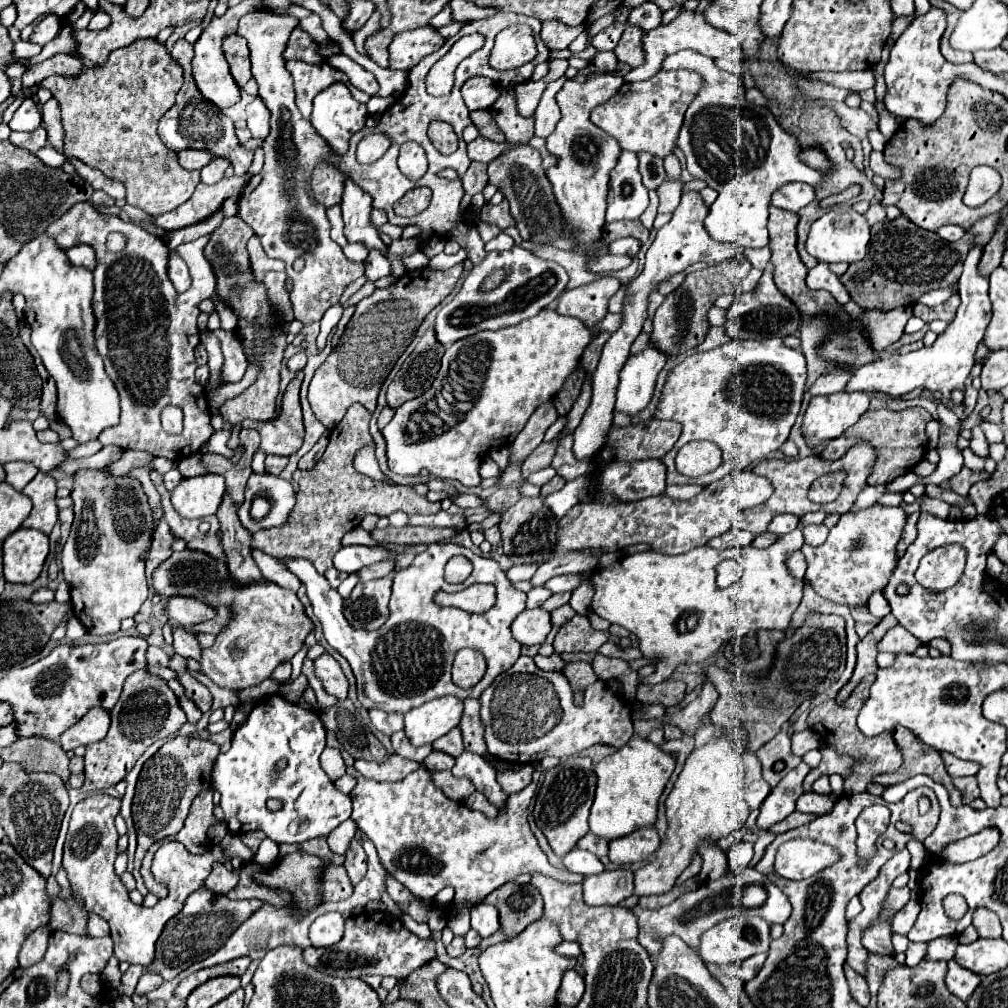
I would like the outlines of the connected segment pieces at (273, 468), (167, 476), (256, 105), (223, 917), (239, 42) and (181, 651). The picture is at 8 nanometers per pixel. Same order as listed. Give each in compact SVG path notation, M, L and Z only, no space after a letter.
M267 455L267 459L265 459L265 467L267 467L267 471L271 471L273 475L279 475L283 469L285 469L285 465L289 463L289 457L277 457L277 455Z
M177 468L171 469L163 475L163 482L165 487L171 491L184 479Z
M255 99L253 103L247 105L247 127L253 139L265 139L269 135L269 121L271 113L261 99Z
M197 889L193 891L187 901L185 907L179 911L179 915L175 915L175 919L167 921L167 927L163 929L161 937L157 939L157 947L155 947L155 959L151 965L143 967L143 965L131 965L125 973L123 973L123 995L133 995L133 989L139 981L139 977L147 971L151 973L159 973L163 979L173 979L177 977L183 969L191 967L197 961L207 959L209 955L213 955L219 947L223 947L223 943L231 937L231 933L243 923L247 921L255 911L259 911L265 903L259 899L243 899L243 901L233 901L233 899L225 899L225 895L217 895L213 891L207 889Z
M232 33L223 41L223 51L231 67L231 75L239 85L245 85L252 78L247 41L237 33Z
M171 627L171 631L173 631L173 649L175 649L175 653L177 655L181 655L181 657L193 657L193 659L199 659L199 643L197 643L197 639L195 639L195 635L193 633L189 633L189 631L185 631L183 627Z

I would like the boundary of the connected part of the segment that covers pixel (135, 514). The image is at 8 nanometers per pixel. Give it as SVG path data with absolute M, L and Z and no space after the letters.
M107 467L103 469L79 469L73 475L71 499L75 505L75 521L67 543L63 545L61 563L65 581L71 585L71 603L75 617L85 625L89 635L117 633L125 617L133 617L149 595L145 579L145 559L151 551L155 523L153 507L143 491L143 485L135 477L113 475Z

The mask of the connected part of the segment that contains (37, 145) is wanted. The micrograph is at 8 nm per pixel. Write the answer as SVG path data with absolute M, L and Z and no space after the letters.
M39 127L39 129L35 129L35 131L31 131L31 133L11 133L9 141L15 143L17 147L23 147L23 149L35 153L35 151L39 151L41 147L45 147L45 143L47 143L47 133L45 133L43 127Z

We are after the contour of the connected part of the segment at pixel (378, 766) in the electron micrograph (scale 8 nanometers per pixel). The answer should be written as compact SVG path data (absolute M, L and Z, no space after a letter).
M391 755L385 763L363 761L363 759L357 759L355 761L355 769L363 777L373 779L373 781L401 781L403 777L407 777L409 773L413 773L419 767L421 767L421 763L403 759L399 755Z

